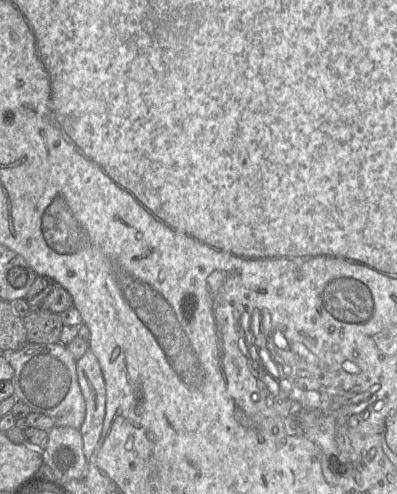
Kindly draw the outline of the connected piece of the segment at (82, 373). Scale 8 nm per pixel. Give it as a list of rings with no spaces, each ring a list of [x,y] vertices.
[[[90,349],[77,360],[76,370],[86,406],[85,420],[79,431],[83,440],[84,454],[89,461],[103,428],[106,385],[98,359]]]

